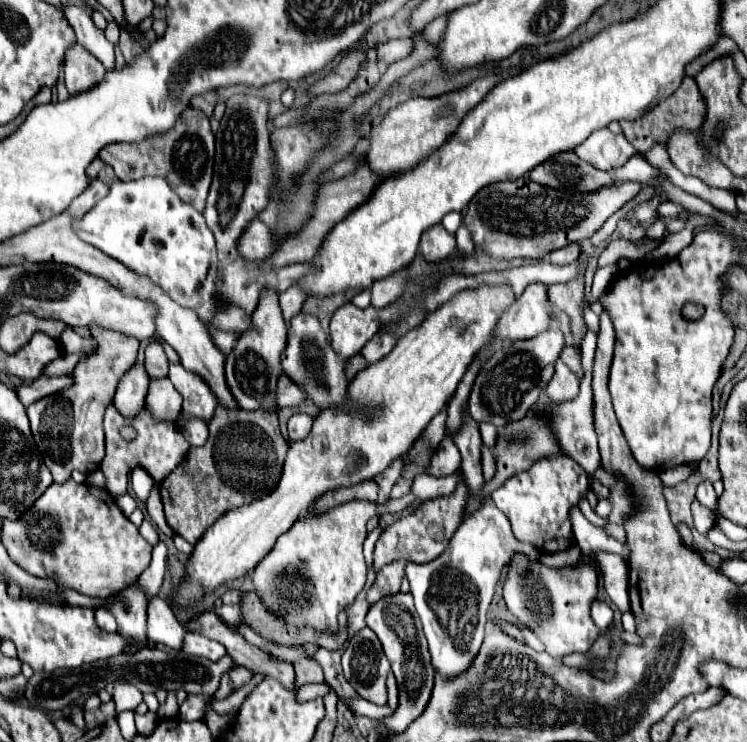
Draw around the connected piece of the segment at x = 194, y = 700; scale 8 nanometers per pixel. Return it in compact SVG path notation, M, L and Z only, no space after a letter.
M188 696L186 702L180 706L180 718L186 722L204 720L208 702L210 702L210 698L206 698L206 696Z

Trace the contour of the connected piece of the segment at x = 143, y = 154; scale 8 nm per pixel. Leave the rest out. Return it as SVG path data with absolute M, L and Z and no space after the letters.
M186 108L178 118L174 130L148 138L140 144L114 144L102 150L100 158L110 164L118 176L118 180L128 182L144 176L162 176L170 182L176 194L192 204L198 212L204 212L208 188L212 182L212 166L214 166L214 134L210 130L210 120L202 110Z

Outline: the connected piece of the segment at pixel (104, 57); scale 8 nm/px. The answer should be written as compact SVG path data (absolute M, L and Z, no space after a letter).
M64 6L64 16L76 34L76 42L86 46L90 54L94 54L106 70L114 68L114 46L106 40L104 30L96 28L90 14L80 6Z

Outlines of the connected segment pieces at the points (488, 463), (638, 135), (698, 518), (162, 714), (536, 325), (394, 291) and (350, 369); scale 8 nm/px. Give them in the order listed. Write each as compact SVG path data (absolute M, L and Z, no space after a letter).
M482 444L482 472L484 472L484 480L490 480L494 478L494 456L492 456L492 450L488 446Z
M686 76L684 82L680 84L680 88L666 98L664 102L660 102L654 110L650 110L646 116L638 118L638 120L622 120L622 132L626 136L626 140L638 150L638 152L646 152L652 148L654 142L660 142L662 146L666 146L666 138L676 130L676 128L688 128L688 130L696 130L700 128L702 120L706 116L706 102L696 86L696 80Z
M698 500L692 502L692 516L694 516L696 530L702 532L702 534L706 534L706 530L710 526L714 526L714 514L706 506L702 506Z
M174 691L167 692L166 701L159 706L157 715L160 718L176 717L179 712L179 706L176 701L176 695Z
M530 284L524 294L514 300L510 310L502 314L496 326L498 338L528 340L546 332L552 324L552 310L548 306L548 286Z
M400 270L398 274L392 274L390 278L374 282L370 288L370 294L372 294L370 306L384 308L390 302L394 302L394 298L398 298L402 294L404 282L406 282L406 270Z
M360 354L350 358L346 366L346 377L348 378L348 381L351 382L358 371L363 370L367 365L367 362Z

